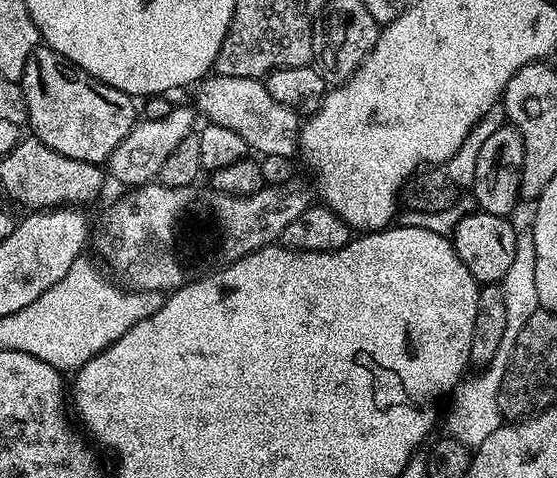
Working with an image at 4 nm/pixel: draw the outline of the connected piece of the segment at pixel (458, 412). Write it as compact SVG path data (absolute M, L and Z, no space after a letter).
M518 230L511 269L507 269L505 278L501 280L499 286L507 301L507 329L503 329L501 344L493 358L478 370L481 371L478 375L470 374L457 384L451 395L453 404L449 407L449 416L445 419L445 427L449 430L446 432L470 449L475 449L483 441L487 441L487 437L491 437L495 429L503 426L497 391L501 388L503 373L509 364L509 355L513 352L515 337L519 337L519 329L523 329L523 325L527 325L527 317L531 317L531 313L535 313L541 307L539 293L535 293L535 241L532 230Z

